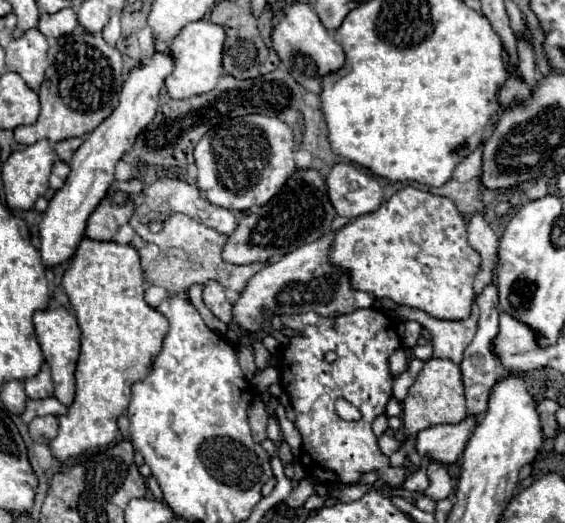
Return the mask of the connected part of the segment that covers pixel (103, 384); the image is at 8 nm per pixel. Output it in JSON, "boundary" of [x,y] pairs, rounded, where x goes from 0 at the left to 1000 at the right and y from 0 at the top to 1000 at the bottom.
{"boundary":[[[145,455],[113,532],[110,547],[124,570],[124,581],[138,604],[145,631],[145,669],[135,700],[135,757],[120,776],[120,788],[103,795],[103,830],[85,845],[92,872],[103,883],[120,883],[163,857],[191,853],[205,834],[205,803],[227,780],[230,738],[255,727],[269,707],[269,692],[287,669],[290,642],[297,635],[297,612],[255,577],[255,516],[248,509],[248,489],[234,470],[216,470],[205,463],[170,463]]]}

